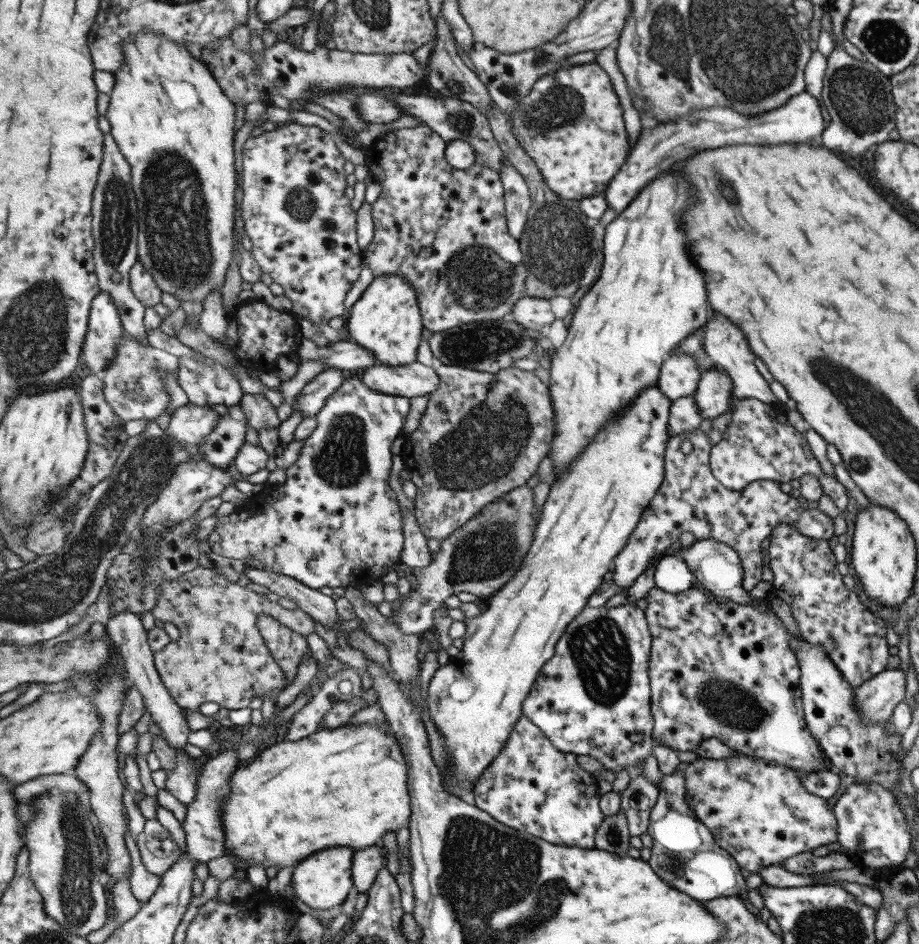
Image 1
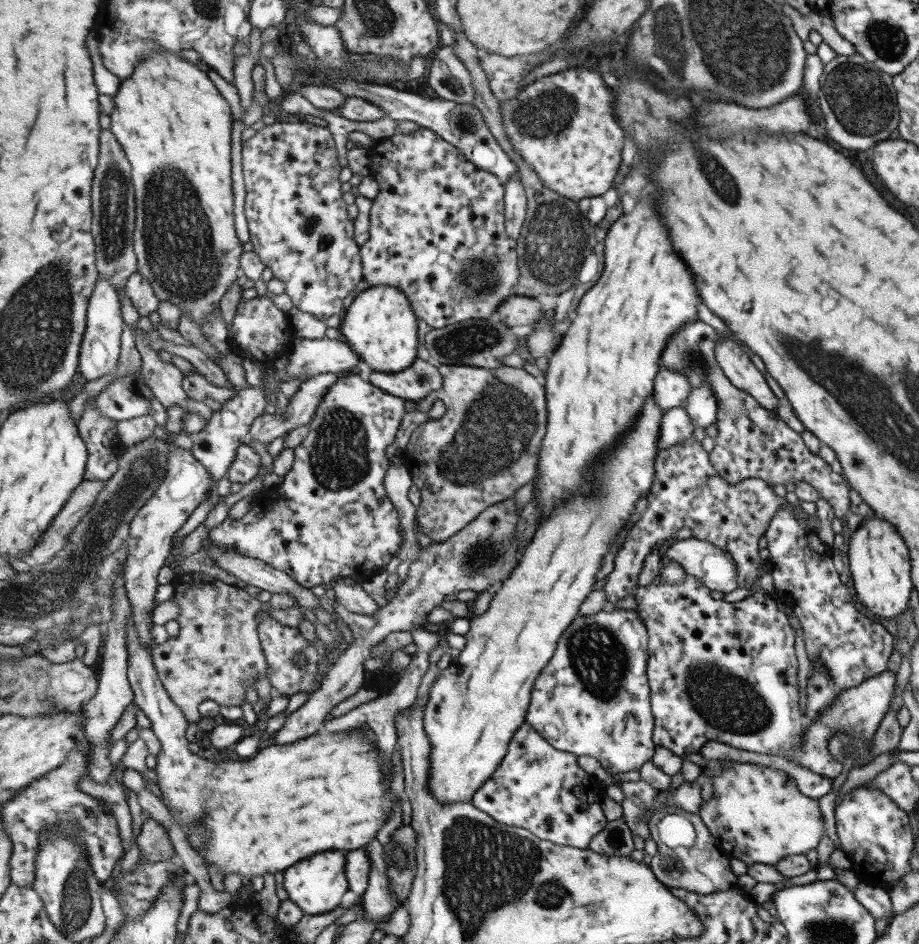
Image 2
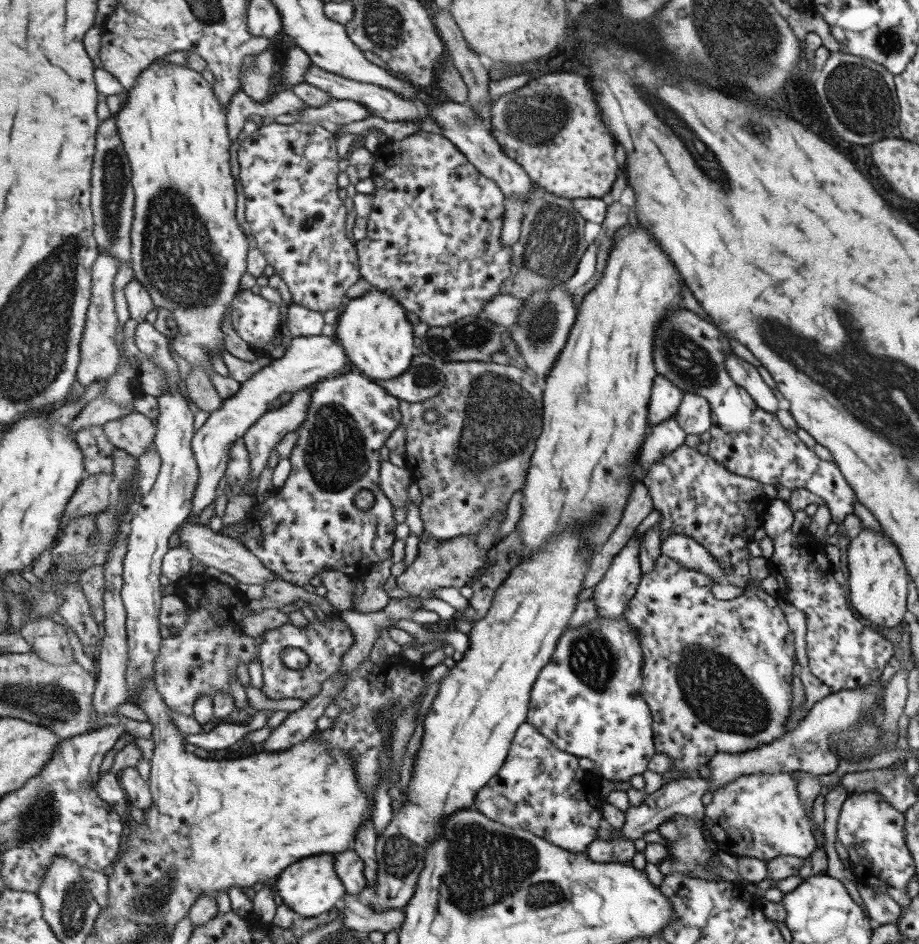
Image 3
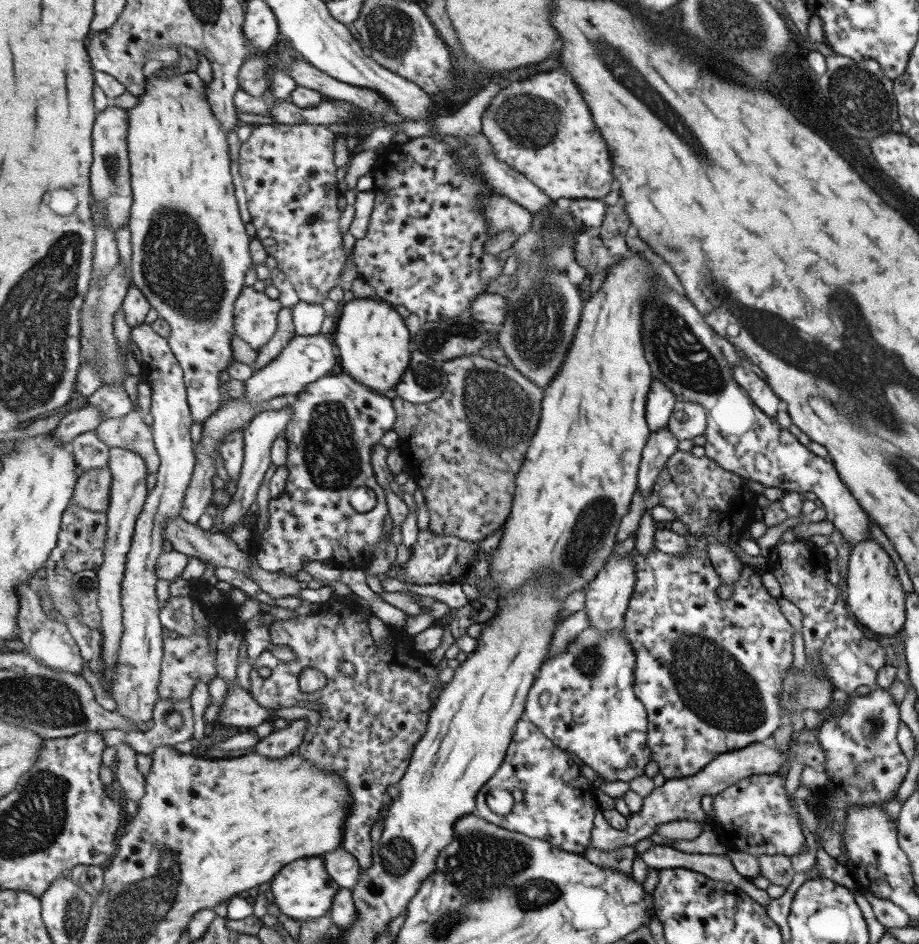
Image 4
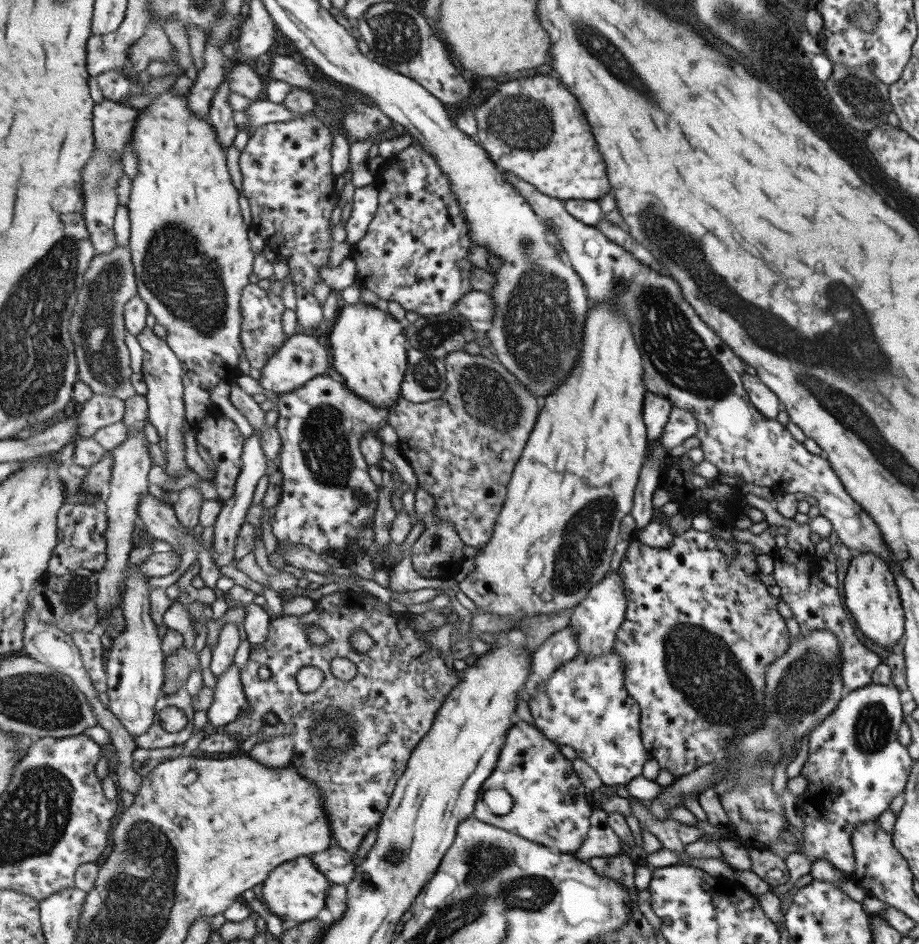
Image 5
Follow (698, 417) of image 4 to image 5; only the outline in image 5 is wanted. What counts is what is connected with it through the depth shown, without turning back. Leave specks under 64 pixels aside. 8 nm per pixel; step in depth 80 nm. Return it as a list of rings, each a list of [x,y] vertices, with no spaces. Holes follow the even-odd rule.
[[[672,406],[667,422],[660,432],[661,436],[658,438],[658,442],[664,450],[669,451],[682,444],[685,438],[694,436],[696,430],[697,423],[693,413],[690,410]]]

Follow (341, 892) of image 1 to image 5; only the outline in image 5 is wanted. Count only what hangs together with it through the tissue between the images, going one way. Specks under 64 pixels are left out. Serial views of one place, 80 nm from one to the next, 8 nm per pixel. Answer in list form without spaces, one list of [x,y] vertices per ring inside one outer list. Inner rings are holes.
[[[308,856],[280,864],[262,886],[263,904],[285,925],[296,925],[316,919],[326,907],[327,893],[333,882],[329,880]]]

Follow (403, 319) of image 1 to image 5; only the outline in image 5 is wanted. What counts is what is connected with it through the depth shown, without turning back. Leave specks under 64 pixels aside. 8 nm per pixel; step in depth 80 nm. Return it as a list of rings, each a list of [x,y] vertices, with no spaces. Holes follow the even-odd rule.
[[[342,304],[329,331],[332,365],[347,386],[377,408],[391,408],[402,398],[402,385],[410,367],[405,322],[395,320],[382,305]]]

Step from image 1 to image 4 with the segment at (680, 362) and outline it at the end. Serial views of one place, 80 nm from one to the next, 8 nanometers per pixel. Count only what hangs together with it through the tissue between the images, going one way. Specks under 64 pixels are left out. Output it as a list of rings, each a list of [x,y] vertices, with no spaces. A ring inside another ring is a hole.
[[[652,381],[644,406],[645,422],[650,432],[666,426],[675,401],[677,400],[674,394],[668,388],[665,388],[659,381]]]

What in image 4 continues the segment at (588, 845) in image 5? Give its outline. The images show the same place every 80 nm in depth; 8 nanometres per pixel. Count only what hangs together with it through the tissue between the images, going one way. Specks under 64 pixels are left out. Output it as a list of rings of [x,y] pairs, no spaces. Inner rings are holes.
[[[770,740],[754,742],[737,750],[718,754],[694,775],[680,779],[666,779],[663,785],[654,788],[645,798],[642,798],[639,813],[630,813],[623,830],[611,828],[603,818],[602,811],[595,811],[594,830],[589,846],[596,848],[597,851],[609,852],[621,845],[635,844],[635,842],[652,834],[658,824],[668,823],[672,820],[704,822],[704,813],[699,807],[699,802],[703,796],[709,798],[743,777],[776,774],[782,761],[783,758],[777,753],[774,743]]]

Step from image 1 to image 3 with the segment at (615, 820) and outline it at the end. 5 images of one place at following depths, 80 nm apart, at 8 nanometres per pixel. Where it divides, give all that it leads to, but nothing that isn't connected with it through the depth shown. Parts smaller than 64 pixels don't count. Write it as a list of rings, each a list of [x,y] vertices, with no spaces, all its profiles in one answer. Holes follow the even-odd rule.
[[[614,829],[614,834],[608,840],[593,840],[586,848],[586,854],[591,861],[597,862],[625,862],[632,860],[636,850],[633,841],[624,838],[620,829]]]

